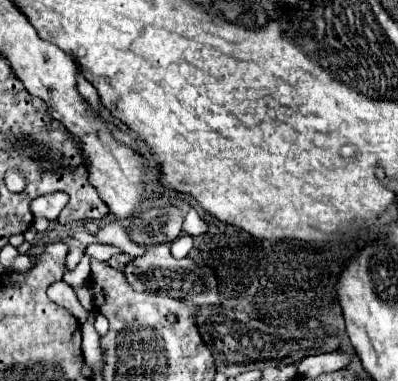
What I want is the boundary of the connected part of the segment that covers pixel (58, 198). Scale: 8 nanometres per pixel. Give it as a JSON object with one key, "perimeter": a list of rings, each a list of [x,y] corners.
{"perimeter":[[[53,193],[53,195],[43,195],[31,201],[31,211],[35,217],[45,217],[45,219],[57,219],[63,205],[69,201],[65,193]]]}

